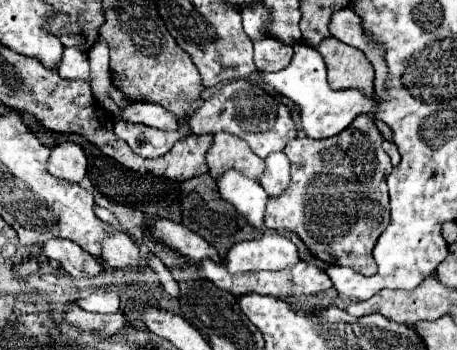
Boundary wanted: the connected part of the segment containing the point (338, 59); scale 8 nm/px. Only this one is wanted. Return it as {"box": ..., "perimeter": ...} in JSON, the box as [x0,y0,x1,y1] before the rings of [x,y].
{"box":[316,38,374,96],"perimeter":[[[336,38],[324,40],[316,50],[322,54],[328,66],[328,84],[332,90],[356,88],[360,92],[366,92],[366,96],[374,94],[374,70],[364,52]]]}

